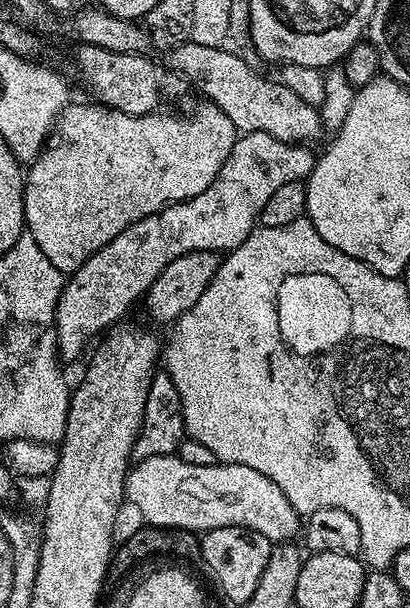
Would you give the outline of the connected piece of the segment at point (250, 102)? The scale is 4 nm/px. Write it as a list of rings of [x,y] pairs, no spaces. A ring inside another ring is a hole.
[[[187,42],[169,49],[168,56],[170,56],[170,60],[168,59],[170,71],[182,77],[191,89],[199,88],[206,95],[203,97],[209,103],[224,110],[224,114],[228,114],[228,122],[232,122],[232,126],[238,129],[239,133],[268,133],[278,141],[301,144],[309,143],[308,140],[322,134],[321,113],[316,108],[308,106],[302,98],[297,97],[281,82],[274,80],[272,83],[262,78],[254,72],[256,70],[250,64],[240,59],[235,52],[231,52],[229,47],[213,48],[212,46],[200,46]]]

